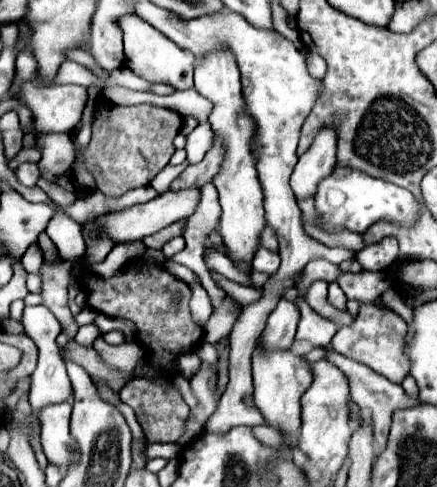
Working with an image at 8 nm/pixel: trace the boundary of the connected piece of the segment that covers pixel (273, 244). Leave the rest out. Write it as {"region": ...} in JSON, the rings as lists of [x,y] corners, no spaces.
{"region":[[[266,226],[260,236],[260,245],[272,251],[279,250],[279,242],[274,230],[270,226]]]}

